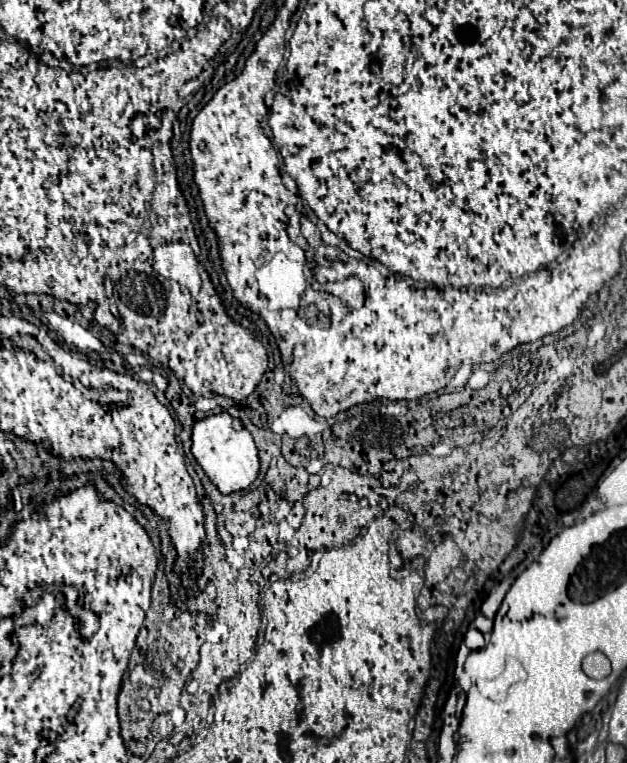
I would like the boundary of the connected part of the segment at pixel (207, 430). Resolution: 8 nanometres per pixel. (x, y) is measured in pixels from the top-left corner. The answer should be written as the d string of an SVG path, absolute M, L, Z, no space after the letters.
M227 412L207 416L205 420L193 426L193 446L191 452L197 458L199 466L205 470L209 480L219 488L221 494L231 494L239 490L249 490L259 474L259 456L251 432L231 418Z

